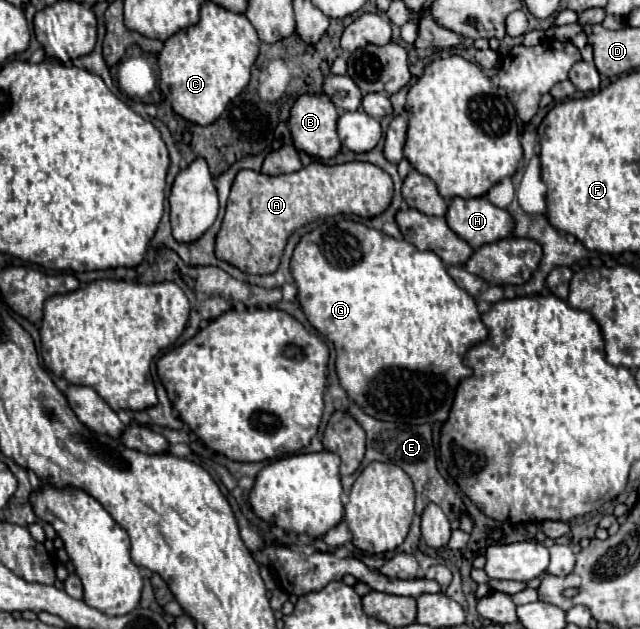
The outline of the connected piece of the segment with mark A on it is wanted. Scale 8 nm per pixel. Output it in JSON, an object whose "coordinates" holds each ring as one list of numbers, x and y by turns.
{"coordinates":[[312,162,298,172,266,176,256,170,240,170,234,178,226,214,216,236,216,258,246,274,272,274,278,268,288,236,300,226,334,214,358,214,372,218,382,214,392,200,392,178,370,162,326,166]]}

